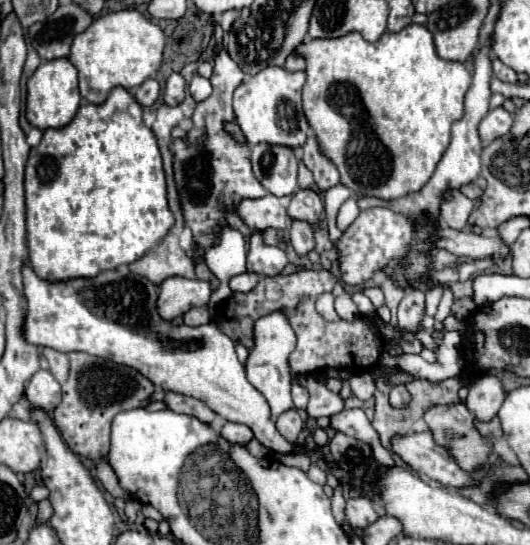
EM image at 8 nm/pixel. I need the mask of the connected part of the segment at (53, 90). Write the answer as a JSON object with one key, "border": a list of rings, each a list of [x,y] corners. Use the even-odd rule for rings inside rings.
{"border":[[[55,58],[43,62],[27,82],[27,120],[41,128],[61,128],[69,124],[79,110],[81,96],[77,88],[77,68],[69,62],[69,58]]]}

